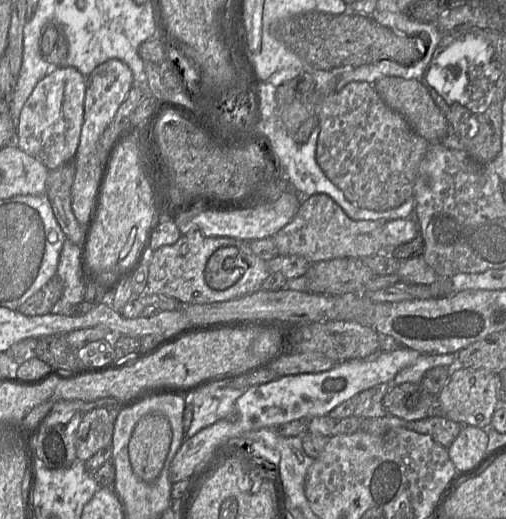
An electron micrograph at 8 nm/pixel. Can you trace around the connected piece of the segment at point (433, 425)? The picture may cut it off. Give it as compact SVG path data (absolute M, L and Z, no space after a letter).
M434 416L415 421L405 420L404 427L431 436L435 442L447 449L458 436L462 425L444 416Z

